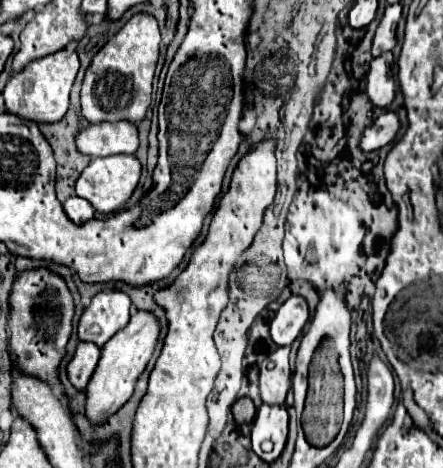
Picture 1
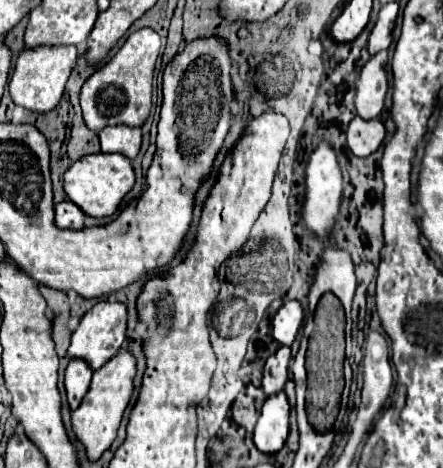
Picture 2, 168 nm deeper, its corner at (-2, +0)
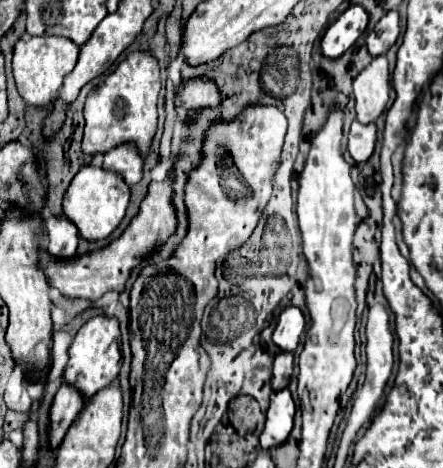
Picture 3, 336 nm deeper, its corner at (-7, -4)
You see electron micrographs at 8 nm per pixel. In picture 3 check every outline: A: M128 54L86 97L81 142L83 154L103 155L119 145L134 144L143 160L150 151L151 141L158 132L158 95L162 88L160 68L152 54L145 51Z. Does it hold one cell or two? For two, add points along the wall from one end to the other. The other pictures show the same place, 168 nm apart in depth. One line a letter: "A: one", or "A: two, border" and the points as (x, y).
A: one

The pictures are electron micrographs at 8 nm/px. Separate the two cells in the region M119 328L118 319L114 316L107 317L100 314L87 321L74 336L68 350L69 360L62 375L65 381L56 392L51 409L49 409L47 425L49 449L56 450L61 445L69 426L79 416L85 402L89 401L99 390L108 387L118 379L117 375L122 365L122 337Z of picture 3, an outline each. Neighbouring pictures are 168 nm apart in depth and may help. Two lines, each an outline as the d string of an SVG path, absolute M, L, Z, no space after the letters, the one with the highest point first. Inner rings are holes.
M100 314L87 321L77 331L69 347L69 360L63 371L65 383L71 385L80 395L84 402L89 401L99 390L113 384L118 378L122 365L122 337L119 329L118 319L114 316Z
M65 382L61 384L56 393L53 403L51 403L51 409L49 409L47 425L48 447L52 450L56 450L61 445L69 426L79 416L85 404L83 395Z

